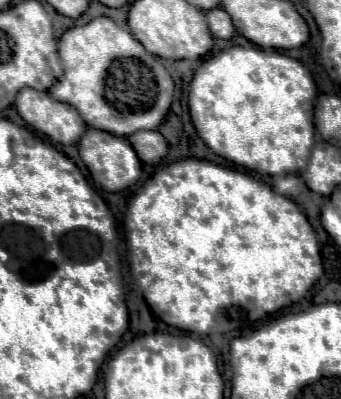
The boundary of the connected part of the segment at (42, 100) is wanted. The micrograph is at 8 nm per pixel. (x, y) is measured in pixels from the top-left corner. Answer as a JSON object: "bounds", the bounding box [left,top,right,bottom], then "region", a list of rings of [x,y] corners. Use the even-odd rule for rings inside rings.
{"bounds":[16,87,88,143],"region":[[[24,87],[18,93],[16,109],[30,127],[44,133],[54,143],[78,143],[88,129],[76,107],[56,101],[46,91],[36,91],[32,87]]]}

